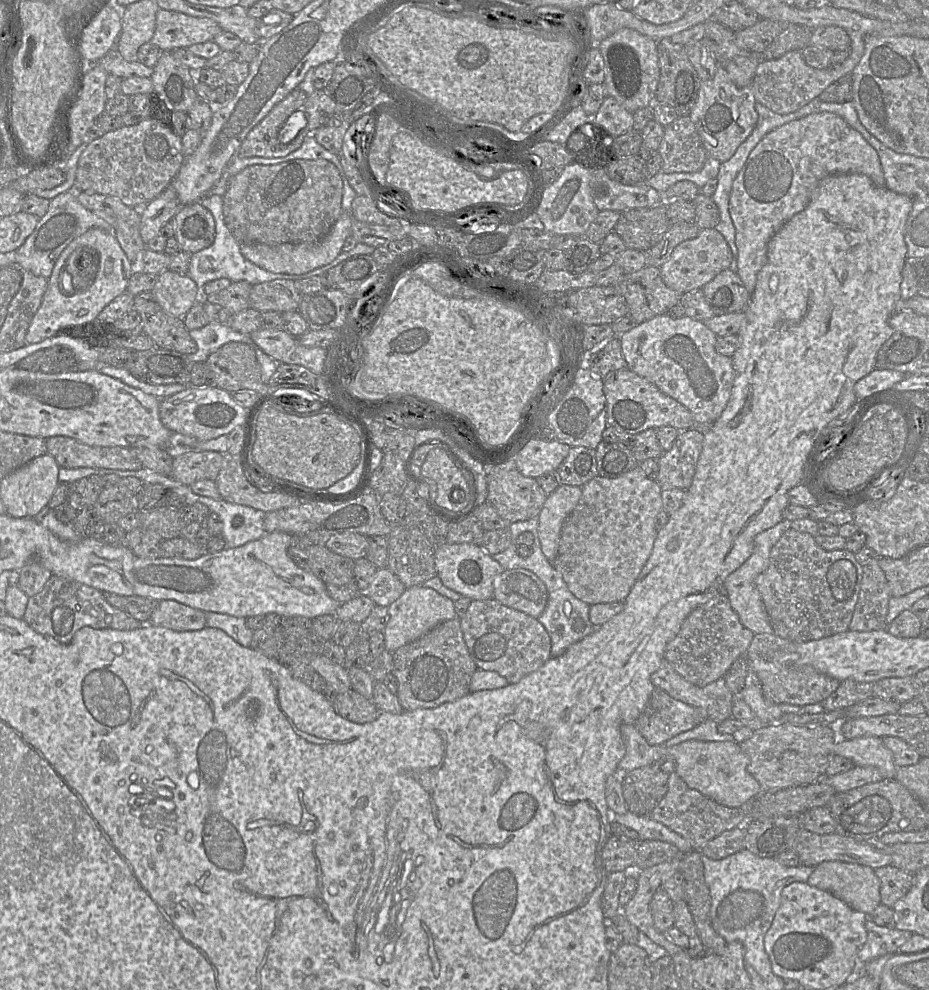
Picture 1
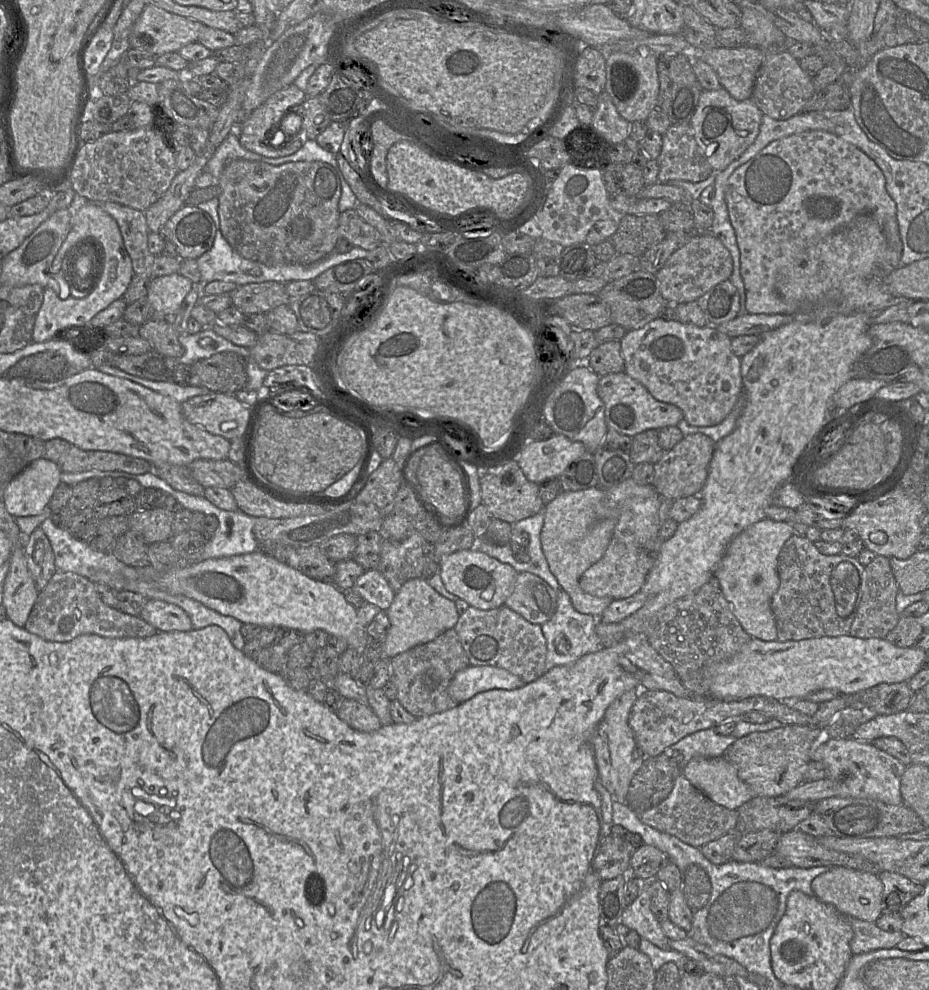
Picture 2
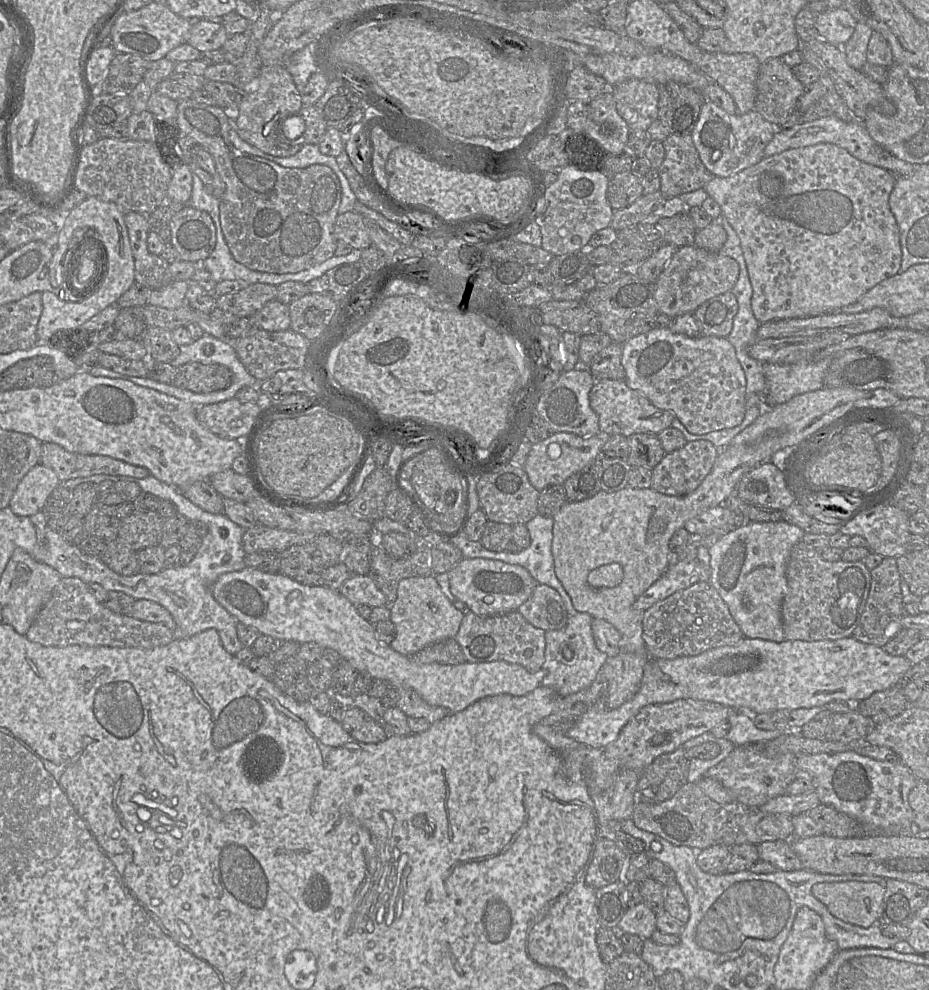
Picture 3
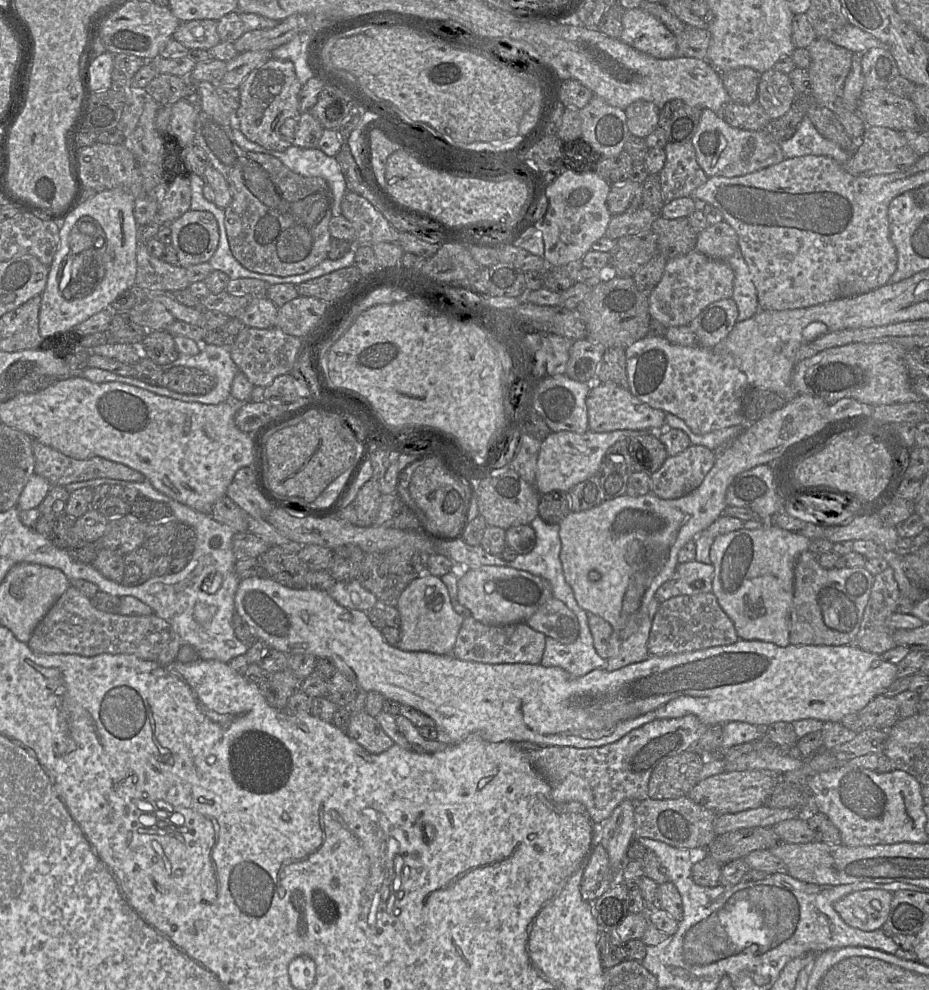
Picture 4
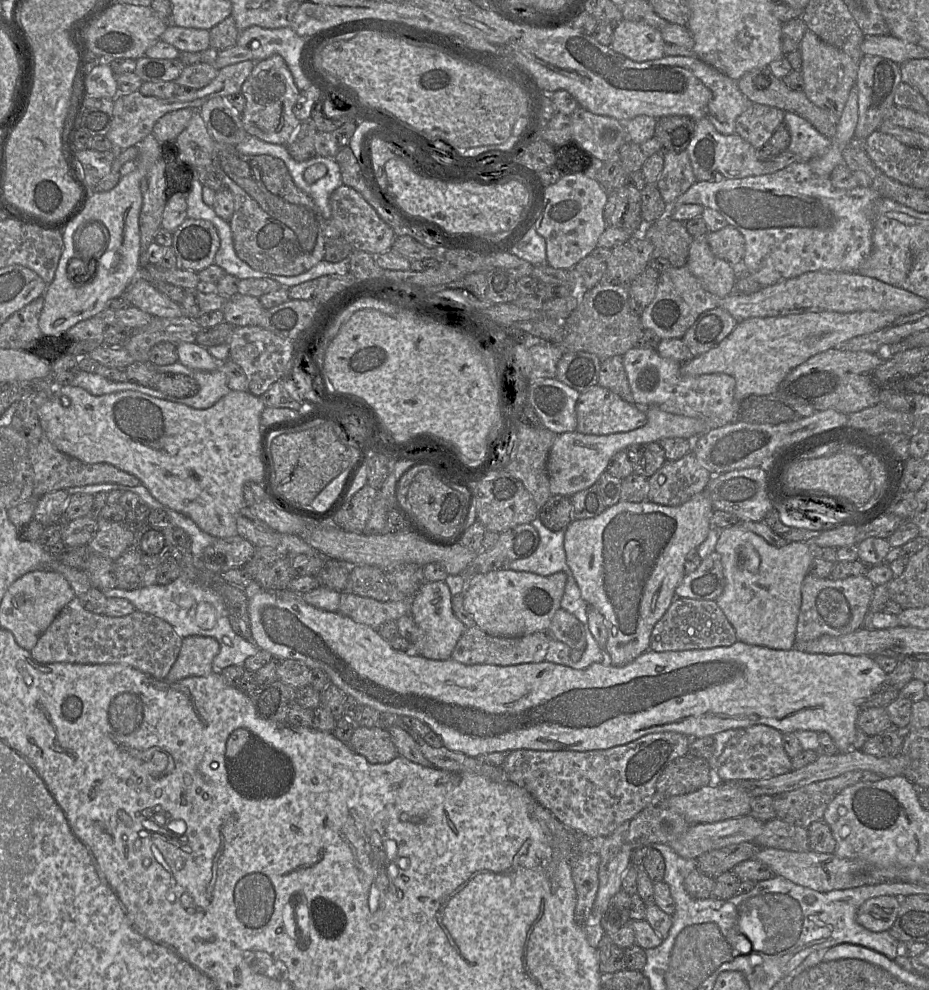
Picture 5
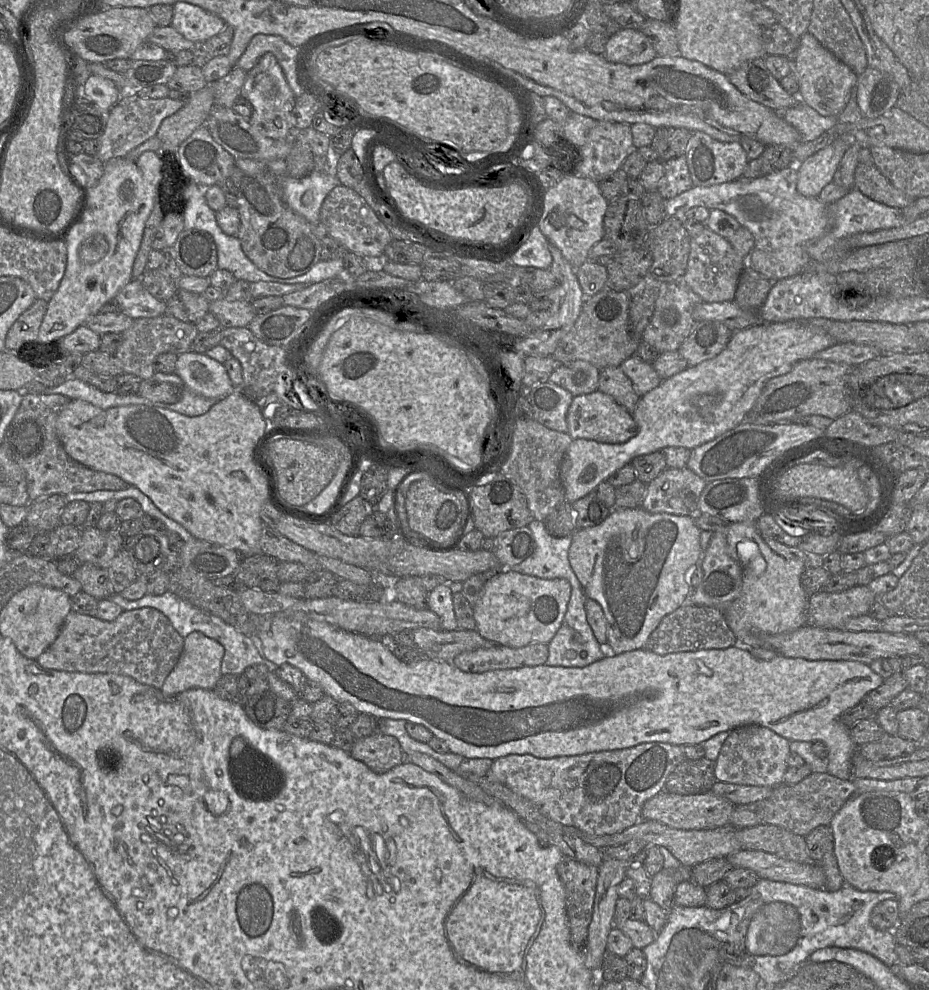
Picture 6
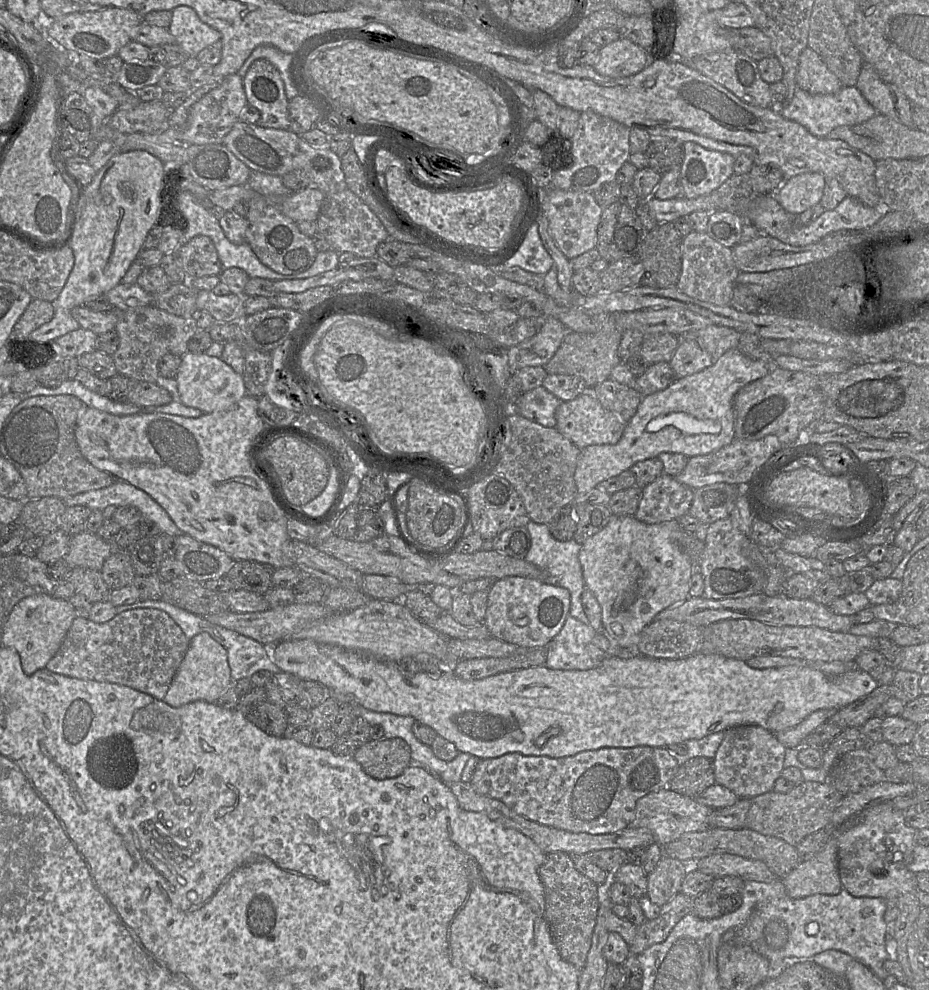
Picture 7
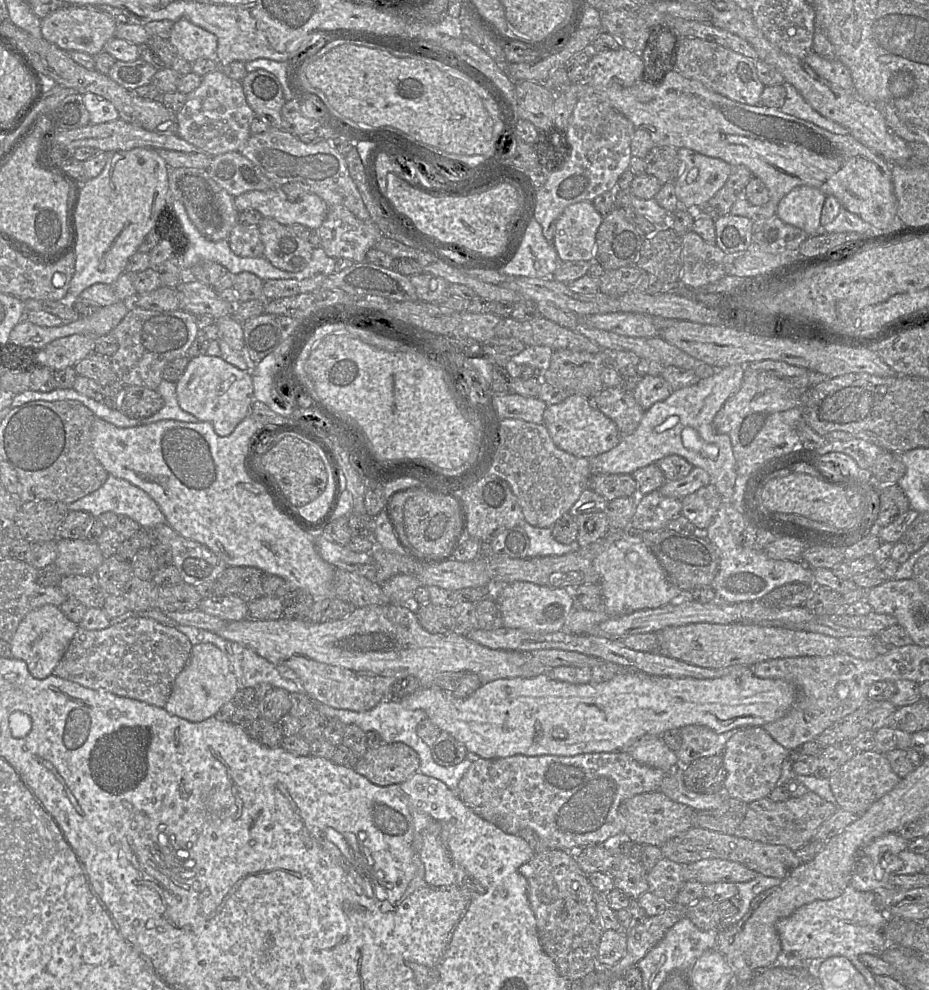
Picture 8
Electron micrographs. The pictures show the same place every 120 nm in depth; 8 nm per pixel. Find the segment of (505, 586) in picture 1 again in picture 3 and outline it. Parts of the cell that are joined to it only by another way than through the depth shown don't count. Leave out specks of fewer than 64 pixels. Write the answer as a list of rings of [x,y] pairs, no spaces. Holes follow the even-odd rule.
[[[538,583],[517,611],[533,626],[544,631],[560,630],[568,624],[568,612],[559,593]]]

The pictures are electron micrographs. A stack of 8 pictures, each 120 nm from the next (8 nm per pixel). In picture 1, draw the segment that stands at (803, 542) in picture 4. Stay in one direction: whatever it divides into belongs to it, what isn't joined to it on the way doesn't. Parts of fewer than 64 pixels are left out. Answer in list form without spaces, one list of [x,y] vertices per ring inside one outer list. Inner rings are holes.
[[[783,519],[775,526],[759,533],[754,539],[754,550],[751,556],[732,572],[723,583],[721,593],[725,591],[731,607],[738,615],[742,625],[754,634],[774,633],[760,593],[755,586],[755,578],[768,568],[770,551],[780,537],[790,528],[790,522],[792,521]]]

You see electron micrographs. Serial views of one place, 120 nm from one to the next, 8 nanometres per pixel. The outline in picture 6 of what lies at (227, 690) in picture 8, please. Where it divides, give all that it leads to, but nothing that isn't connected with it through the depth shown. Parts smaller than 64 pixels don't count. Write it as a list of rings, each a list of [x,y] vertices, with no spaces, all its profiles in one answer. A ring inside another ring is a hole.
[[[201,632],[184,638],[183,651],[177,664],[167,676],[161,691],[171,696],[186,690],[213,690],[222,677],[221,663],[224,647]]]

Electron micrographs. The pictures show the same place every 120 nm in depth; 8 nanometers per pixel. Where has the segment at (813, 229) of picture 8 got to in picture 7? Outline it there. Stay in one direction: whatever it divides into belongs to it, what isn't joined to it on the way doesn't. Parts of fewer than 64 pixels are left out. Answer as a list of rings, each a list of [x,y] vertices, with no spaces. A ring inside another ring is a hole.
[[[809,172],[791,177],[774,195],[788,213],[797,216],[821,201],[824,187],[825,176]]]

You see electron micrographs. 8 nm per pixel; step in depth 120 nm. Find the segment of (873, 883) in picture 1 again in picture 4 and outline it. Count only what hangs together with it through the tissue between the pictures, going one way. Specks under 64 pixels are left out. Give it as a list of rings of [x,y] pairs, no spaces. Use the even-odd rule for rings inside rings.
[[[883,889],[860,890],[836,901],[834,909],[847,925],[874,931],[881,929],[888,917],[892,895]]]

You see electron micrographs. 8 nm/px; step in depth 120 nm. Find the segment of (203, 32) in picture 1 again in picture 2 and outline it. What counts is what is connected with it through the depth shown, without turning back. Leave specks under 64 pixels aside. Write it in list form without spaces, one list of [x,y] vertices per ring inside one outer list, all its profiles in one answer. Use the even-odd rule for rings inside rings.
[[[147,3],[131,29],[130,48],[155,56],[178,52],[184,46],[198,41],[203,26],[206,25]]]

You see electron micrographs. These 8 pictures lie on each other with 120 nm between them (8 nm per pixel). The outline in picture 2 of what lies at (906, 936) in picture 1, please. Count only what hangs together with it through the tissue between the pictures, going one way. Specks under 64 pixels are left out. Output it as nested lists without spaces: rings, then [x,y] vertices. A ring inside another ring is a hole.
[[[848,919],[854,935],[850,942],[853,955],[858,955],[879,949],[896,948],[906,936],[902,932],[887,932],[880,929],[875,923]]]

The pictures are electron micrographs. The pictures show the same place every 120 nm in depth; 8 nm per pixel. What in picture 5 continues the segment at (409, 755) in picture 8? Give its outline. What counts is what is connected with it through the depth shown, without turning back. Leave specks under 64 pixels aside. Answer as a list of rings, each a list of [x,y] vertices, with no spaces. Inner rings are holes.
[[[356,727],[348,746],[371,764],[389,763],[399,756],[389,731],[379,727]]]

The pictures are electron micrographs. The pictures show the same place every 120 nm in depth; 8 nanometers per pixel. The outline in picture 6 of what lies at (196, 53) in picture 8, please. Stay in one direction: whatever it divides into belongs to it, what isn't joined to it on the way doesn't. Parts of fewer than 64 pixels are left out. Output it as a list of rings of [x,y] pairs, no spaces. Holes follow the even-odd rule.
[[[178,1],[173,8],[171,26],[194,43],[205,42],[220,33],[225,27],[223,19],[197,5]]]

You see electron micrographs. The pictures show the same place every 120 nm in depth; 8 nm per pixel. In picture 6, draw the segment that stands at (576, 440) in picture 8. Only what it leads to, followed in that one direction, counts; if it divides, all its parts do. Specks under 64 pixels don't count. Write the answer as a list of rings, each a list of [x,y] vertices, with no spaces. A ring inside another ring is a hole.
[[[599,390],[574,396],[567,414],[568,434],[572,439],[590,439],[600,443],[624,443],[638,433],[632,414],[618,404],[610,395]]]

